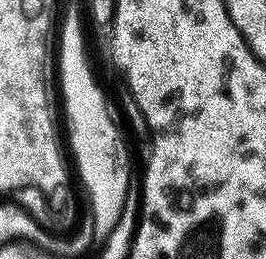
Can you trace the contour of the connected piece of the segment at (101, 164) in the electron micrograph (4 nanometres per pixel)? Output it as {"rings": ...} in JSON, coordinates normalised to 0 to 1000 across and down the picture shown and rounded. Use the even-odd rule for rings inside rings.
{"rings":[[[256,62],[241,170],[222,185],[229,375],[244,386],[241,494],[252,502],[267,618],[327,749],[327,803],[350,846],[350,927],[387,938],[417,907],[417,892],[432,892],[432,861],[447,861],[462,830],[470,772],[492,753],[492,637],[462,637],[462,568],[477,552],[466,533],[447,533],[455,498],[425,471],[417,413],[387,413],[402,363],[365,332],[365,313],[350,301],[350,266],[320,208],[320,143],[305,131],[305,97],[308,62]]]}

